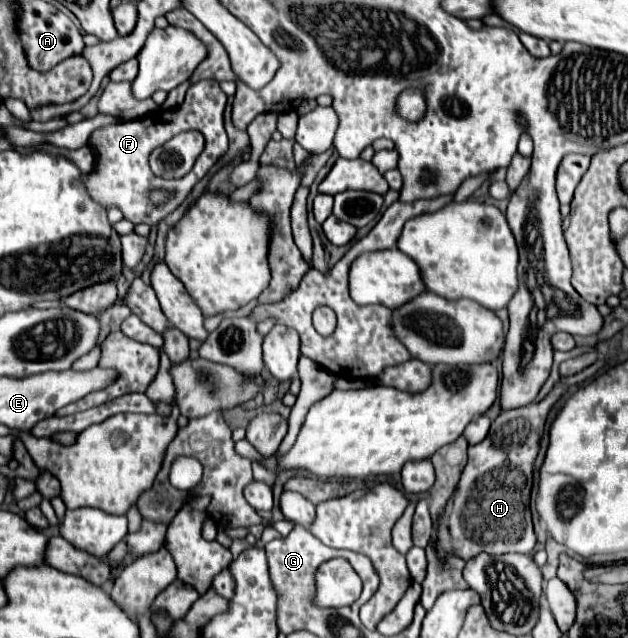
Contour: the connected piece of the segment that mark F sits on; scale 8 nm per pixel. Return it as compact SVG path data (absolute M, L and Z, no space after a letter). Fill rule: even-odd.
M199 80L187 92L183 104L177 108L157 110L157 112L153 112L153 116L127 120L127 122L121 122L115 126L95 130L89 136L89 146L95 148L97 162L89 174L81 176L81 182L87 190L87 194L107 210L113 206L119 208L123 212L123 216L131 222L137 222L137 224L145 222L149 226L155 226L185 200L189 190L209 172L209 168L217 162L217 158L221 158L227 152L229 139L225 128L223 128L223 110L225 110L226 104L227 95L219 88L217 80ZM203 86L211 88L211 94L195 92L195 88L203 88ZM185 130L199 130L205 136L205 150L199 154L193 170L189 174L185 174L183 178L179 178L179 180L157 178L149 168L149 152L153 152L153 148L165 144L167 140L171 140L173 136L177 136L179 132L185 132ZM159 188L171 192L173 196L161 206L151 206L149 194Z

